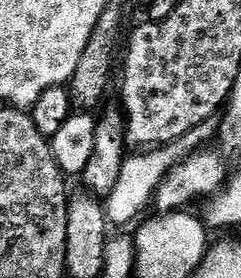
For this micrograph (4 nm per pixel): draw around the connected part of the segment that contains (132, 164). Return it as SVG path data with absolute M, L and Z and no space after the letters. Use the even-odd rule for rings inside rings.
M214 124L199 125L189 131L181 139L171 145L160 145L154 149L136 152L136 157L128 156L121 167L121 175L117 175L117 183L113 183L113 191L106 194L105 208L107 220L112 226L127 225L130 221L140 220L139 212L151 201L151 196L160 192L161 186L167 179L173 166L178 165L185 157L190 157L200 147L206 146L207 141L216 136L217 129ZM139 217L139 218L138 218Z

